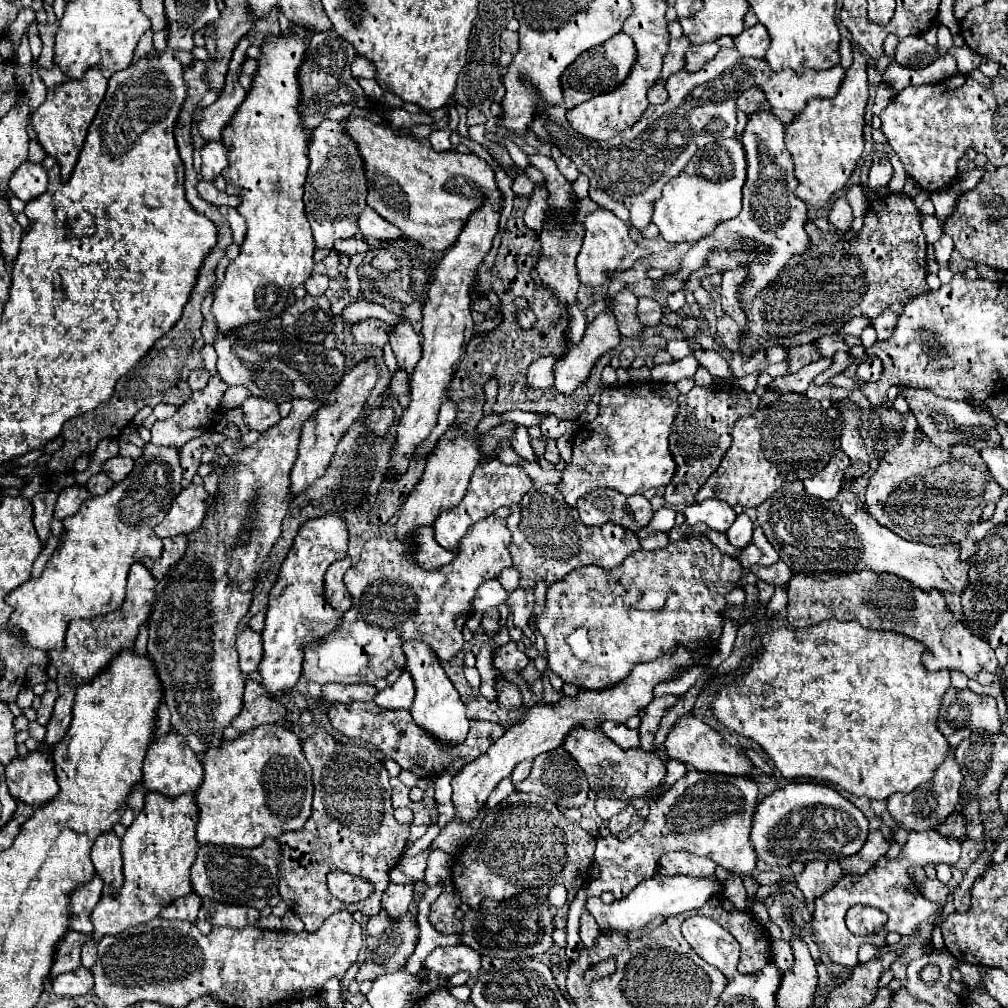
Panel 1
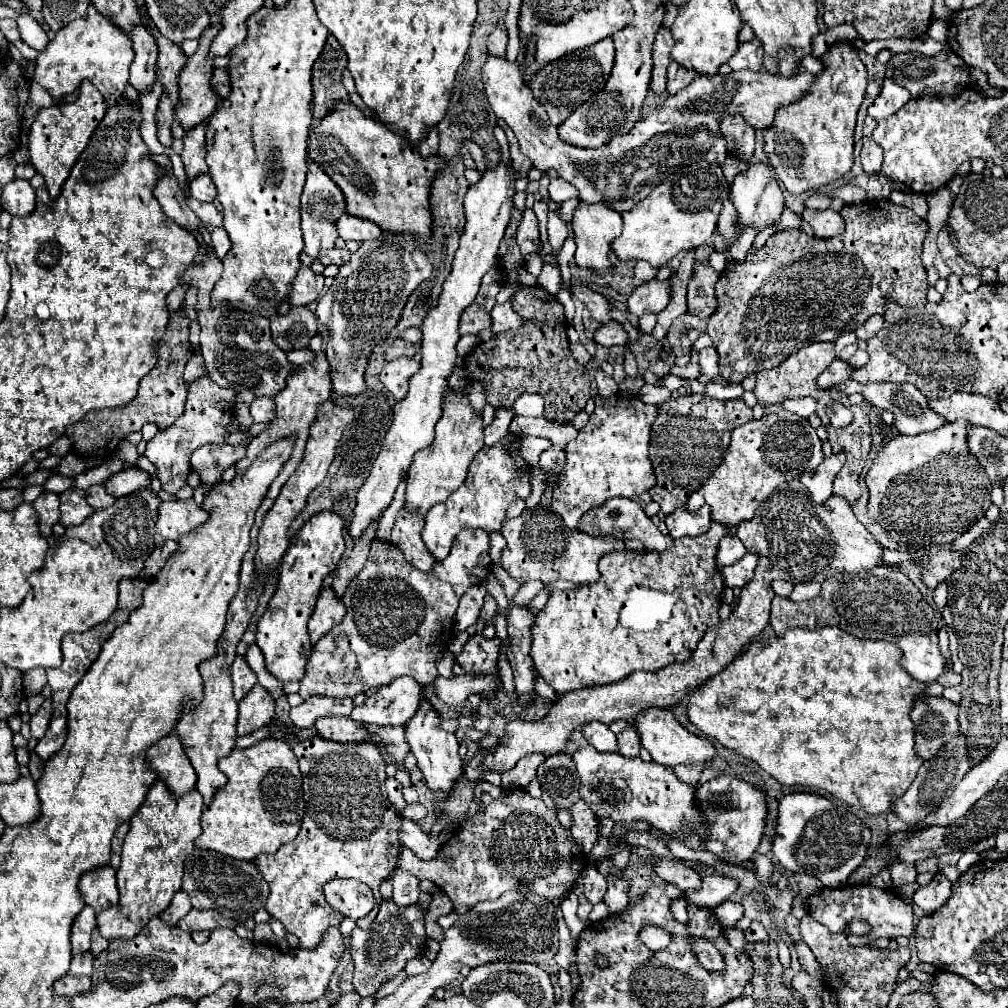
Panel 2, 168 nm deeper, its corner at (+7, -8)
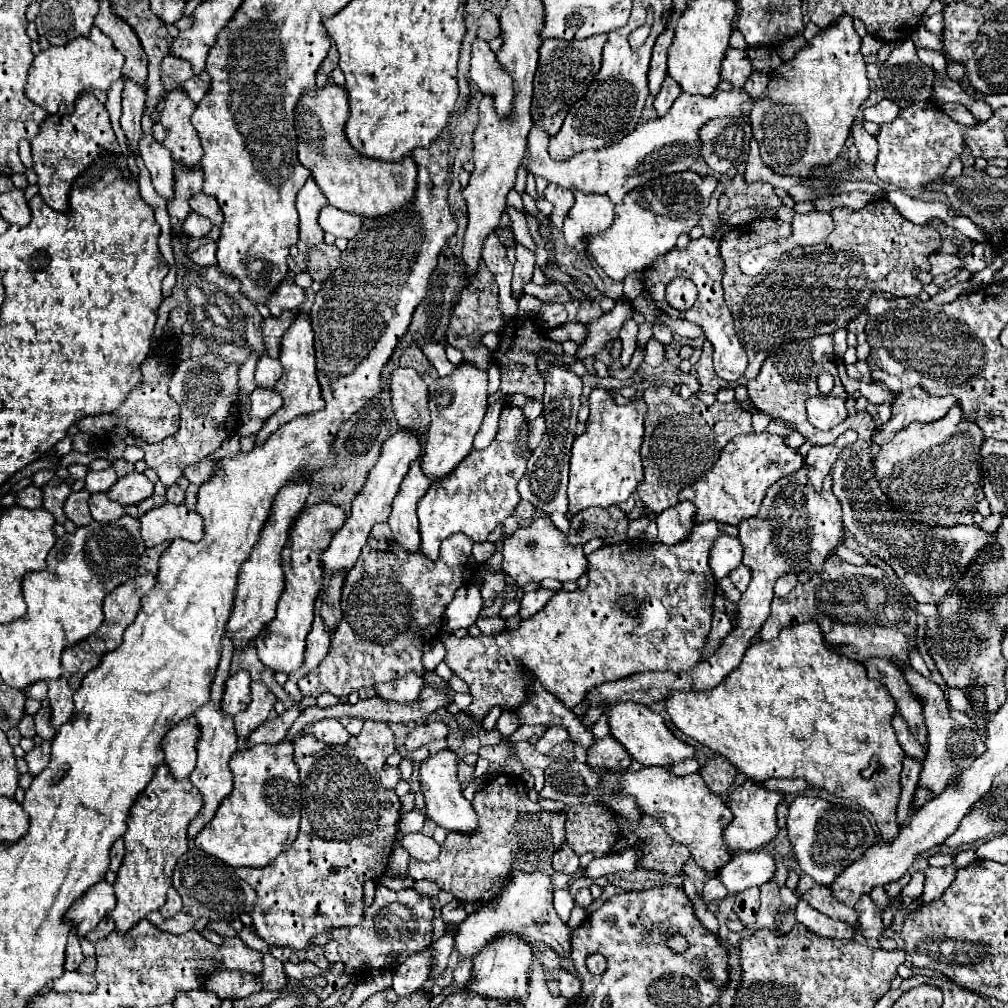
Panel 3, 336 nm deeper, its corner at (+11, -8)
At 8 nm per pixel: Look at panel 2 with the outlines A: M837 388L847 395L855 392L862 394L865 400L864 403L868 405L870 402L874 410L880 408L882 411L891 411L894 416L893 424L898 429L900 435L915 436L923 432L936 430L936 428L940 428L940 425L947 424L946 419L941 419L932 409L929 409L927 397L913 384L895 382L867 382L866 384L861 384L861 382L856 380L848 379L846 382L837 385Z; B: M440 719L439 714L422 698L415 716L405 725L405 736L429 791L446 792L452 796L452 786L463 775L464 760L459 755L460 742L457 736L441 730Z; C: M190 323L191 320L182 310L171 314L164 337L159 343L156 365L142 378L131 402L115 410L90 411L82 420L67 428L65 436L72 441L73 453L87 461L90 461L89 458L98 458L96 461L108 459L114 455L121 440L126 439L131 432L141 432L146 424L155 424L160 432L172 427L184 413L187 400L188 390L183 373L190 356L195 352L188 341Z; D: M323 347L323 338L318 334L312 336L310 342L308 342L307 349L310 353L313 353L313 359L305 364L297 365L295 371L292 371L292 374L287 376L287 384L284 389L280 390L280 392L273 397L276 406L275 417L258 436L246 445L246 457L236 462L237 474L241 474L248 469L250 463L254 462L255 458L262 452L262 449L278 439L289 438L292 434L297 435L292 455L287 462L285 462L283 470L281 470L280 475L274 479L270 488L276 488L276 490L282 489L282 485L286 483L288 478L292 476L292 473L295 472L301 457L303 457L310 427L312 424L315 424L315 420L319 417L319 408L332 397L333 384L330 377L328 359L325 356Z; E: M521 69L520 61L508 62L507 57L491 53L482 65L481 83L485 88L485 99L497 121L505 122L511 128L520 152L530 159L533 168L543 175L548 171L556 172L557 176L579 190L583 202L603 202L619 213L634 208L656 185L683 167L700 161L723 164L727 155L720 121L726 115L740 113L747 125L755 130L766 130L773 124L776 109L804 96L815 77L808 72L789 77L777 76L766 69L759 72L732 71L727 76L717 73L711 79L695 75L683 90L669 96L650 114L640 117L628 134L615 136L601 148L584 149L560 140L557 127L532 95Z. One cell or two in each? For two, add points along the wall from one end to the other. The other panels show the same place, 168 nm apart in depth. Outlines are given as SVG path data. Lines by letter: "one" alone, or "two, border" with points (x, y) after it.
A: one
B: one
C: one
D: one
E: one

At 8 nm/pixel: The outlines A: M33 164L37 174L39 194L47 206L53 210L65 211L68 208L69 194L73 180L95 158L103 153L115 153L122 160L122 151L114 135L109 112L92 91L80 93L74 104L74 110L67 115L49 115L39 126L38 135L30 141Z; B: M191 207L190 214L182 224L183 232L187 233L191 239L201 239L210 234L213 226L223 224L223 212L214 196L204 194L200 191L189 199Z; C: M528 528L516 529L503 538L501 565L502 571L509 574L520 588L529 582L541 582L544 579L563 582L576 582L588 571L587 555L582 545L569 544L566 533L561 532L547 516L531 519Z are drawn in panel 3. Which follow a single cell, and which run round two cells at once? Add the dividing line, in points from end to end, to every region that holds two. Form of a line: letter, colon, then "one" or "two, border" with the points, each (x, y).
A: one
B: two, border (191, 211), (193, 210), (203, 215), (214, 225)
C: one

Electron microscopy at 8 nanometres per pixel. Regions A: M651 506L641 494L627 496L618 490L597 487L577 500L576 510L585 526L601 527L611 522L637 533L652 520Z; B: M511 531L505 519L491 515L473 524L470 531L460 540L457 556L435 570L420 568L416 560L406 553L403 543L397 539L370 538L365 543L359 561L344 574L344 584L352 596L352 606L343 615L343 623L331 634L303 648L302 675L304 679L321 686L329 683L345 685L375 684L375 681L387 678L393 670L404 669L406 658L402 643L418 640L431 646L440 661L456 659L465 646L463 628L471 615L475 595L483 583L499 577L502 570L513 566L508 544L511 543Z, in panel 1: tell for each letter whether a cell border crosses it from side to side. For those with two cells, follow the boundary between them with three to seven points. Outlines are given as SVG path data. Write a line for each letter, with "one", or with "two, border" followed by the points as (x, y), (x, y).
A: one
B: one

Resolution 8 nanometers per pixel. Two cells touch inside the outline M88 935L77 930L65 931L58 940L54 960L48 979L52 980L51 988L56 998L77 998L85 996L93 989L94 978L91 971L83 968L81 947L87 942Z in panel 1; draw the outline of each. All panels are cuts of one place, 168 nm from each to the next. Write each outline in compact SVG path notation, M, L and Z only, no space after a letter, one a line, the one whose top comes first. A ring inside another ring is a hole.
M77 930L65 931L58 940L54 952L54 960L48 979L52 980L59 974L73 972L81 967L81 947L87 942L88 935Z
M83 966L73 972L59 974L52 979L51 988L56 998L67 997L77 998L85 996L87 992L93 989L94 978L91 971Z

